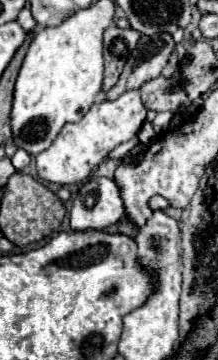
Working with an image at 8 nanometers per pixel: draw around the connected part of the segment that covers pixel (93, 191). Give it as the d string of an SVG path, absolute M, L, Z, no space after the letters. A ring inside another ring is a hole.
M91 178L81 184L73 198L71 208L71 230L107 228L123 216L123 200L115 180Z

